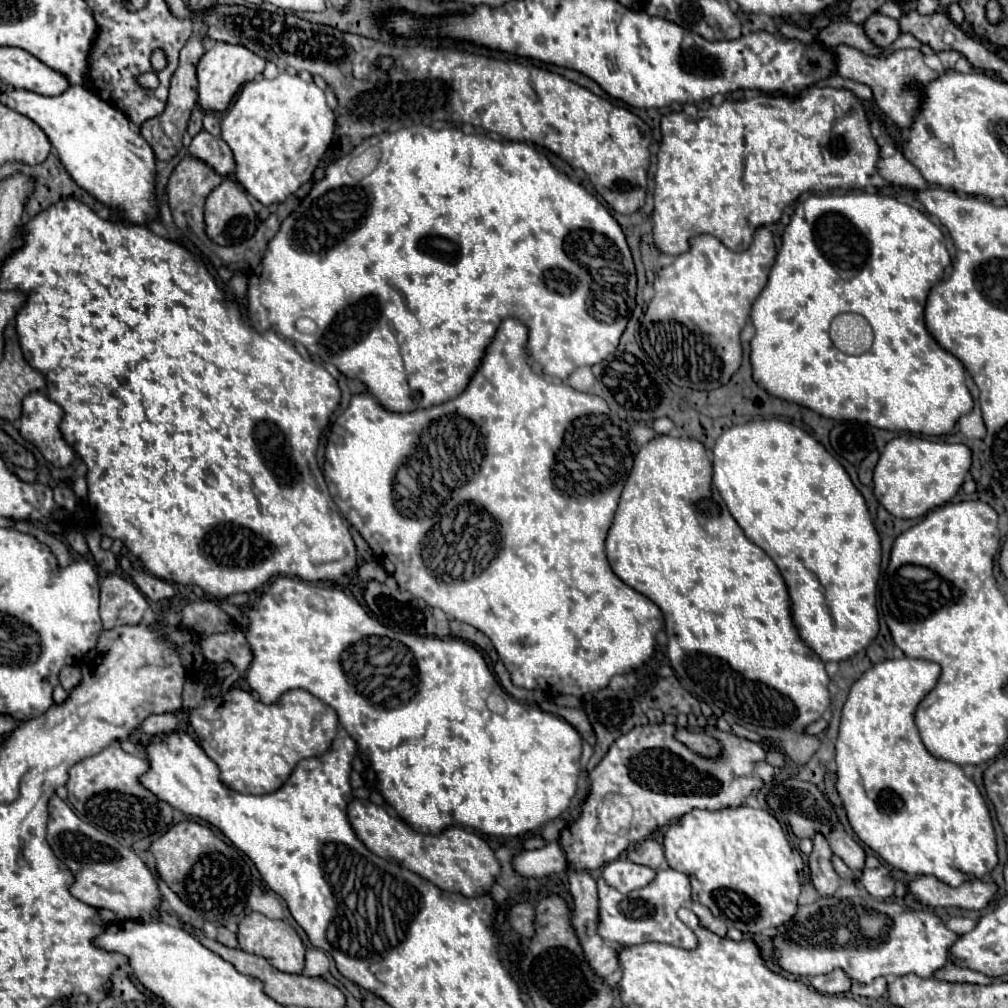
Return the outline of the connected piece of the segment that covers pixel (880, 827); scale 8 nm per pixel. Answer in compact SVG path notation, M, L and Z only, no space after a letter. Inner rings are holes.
M902 657L882 661L872 669L864 671L860 679L854 681L848 699L842 707L840 733L835 745L836 789L842 799L852 831L888 865L910 875L932 875L944 881L946 885L958 887L970 879L982 879L984 875L988 875L998 865L998 855L996 855L994 825L978 787L974 785L972 779L968 779L962 773L960 765L932 757L922 745L922 739L914 725L914 709L924 699L924 695L936 685L938 675L940 675L938 663ZM938 811L944 817L942 833L938 833L938 819L940 819ZM900 817L902 821L906 817L906 829L914 819L916 821L914 831L922 833L898 835L898 831L904 829L904 823L898 823Z

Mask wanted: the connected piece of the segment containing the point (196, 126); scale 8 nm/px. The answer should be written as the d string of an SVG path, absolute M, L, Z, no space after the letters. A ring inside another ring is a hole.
M196 107L196 109L192 111L190 123L188 123L188 135L190 135L190 137L194 137L196 133L200 133L200 131L202 131L202 117L204 117L202 109L200 109L200 107Z

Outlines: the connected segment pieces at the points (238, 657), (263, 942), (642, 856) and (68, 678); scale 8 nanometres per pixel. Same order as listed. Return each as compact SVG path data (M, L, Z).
M234 627L226 633L202 637L202 639L198 639L198 643L200 643L202 655L208 661L214 661L214 663L232 661L236 665L236 671L246 671L250 665L252 655L250 655L248 643L238 627Z
M246 913L244 919L238 923L238 943L242 951L262 955L268 959L276 969L284 973L302 973L304 967L304 945L294 927L282 919L270 919L262 913Z
M646 839L640 843L640 847L636 851L628 853L628 859L634 863L642 863L642 865L658 869L658 865L664 861L664 851L662 851L662 845L658 841Z
M64 667L62 671L60 671L60 685L66 689L66 691L70 691L74 685L78 685L78 681L80 681L80 669L78 667Z

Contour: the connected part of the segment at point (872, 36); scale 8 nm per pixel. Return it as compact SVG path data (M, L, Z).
M872 13L864 23L864 33L868 35L868 39L876 45L876 47L888 47L896 41L896 37L900 35L898 31L898 21L884 17L880 13Z

